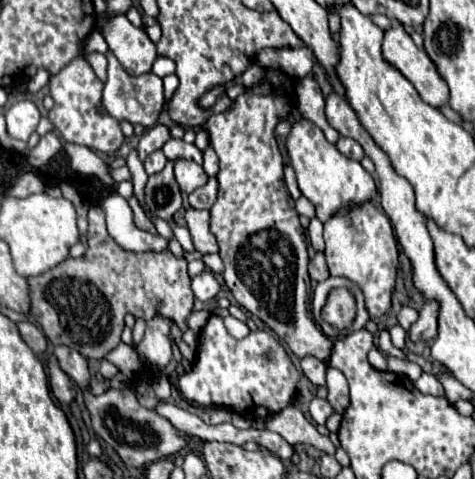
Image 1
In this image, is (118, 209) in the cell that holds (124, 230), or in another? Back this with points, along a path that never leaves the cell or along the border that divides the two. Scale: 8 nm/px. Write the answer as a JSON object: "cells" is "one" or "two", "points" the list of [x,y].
{"cells":"one","points":[[120,220]]}

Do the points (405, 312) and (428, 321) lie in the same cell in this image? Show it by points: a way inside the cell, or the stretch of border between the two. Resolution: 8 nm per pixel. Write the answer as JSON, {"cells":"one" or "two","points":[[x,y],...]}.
{"cells":"two","points":[[407,332],[410,330],[410,327],[418,320],[419,312]]}

